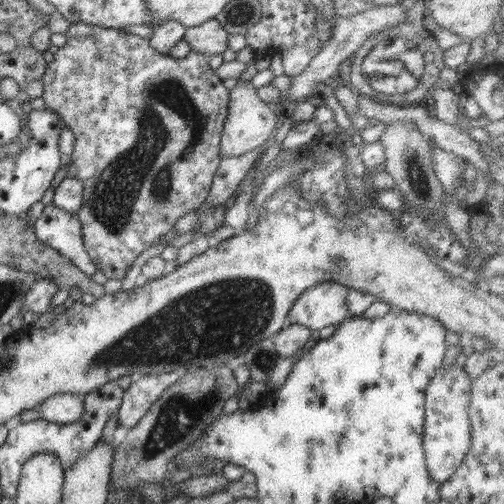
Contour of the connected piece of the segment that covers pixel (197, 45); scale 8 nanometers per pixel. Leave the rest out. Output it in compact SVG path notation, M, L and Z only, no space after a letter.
M214 18L197 27L188 27L183 36L192 51L204 56L222 54L228 48L228 32Z

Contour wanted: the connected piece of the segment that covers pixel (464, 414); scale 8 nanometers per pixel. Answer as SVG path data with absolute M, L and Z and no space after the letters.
M442 366L430 380L425 393L425 422L423 430L423 448L426 466L432 480L442 484L456 472L466 453L470 450L469 404L472 380L468 378L462 366Z

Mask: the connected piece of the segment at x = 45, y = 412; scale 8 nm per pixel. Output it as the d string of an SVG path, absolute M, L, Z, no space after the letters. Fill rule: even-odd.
M73 393L54 394L46 398L38 408L43 420L59 425L72 424L84 413L84 396Z

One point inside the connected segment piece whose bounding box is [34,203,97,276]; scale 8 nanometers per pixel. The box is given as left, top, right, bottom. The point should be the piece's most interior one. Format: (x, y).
(61, 230)

